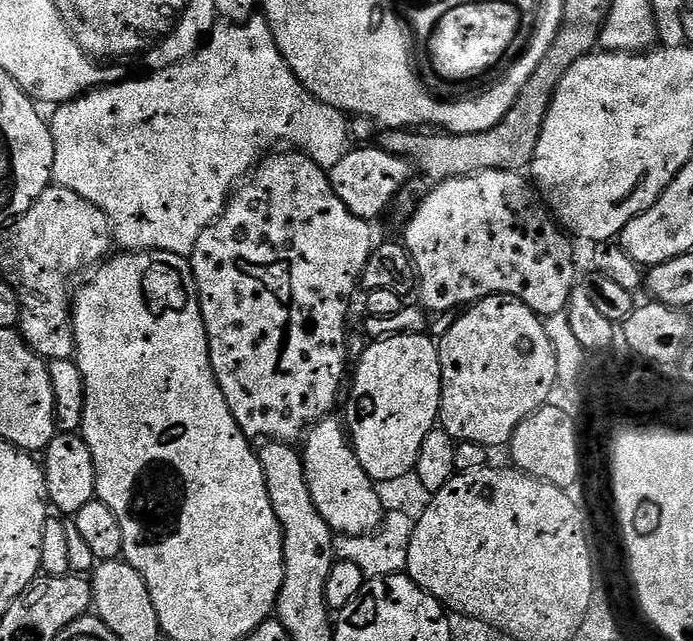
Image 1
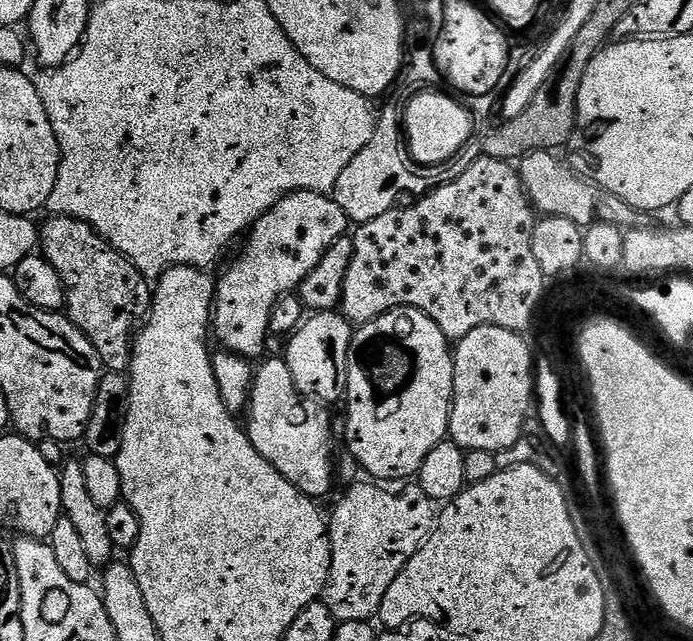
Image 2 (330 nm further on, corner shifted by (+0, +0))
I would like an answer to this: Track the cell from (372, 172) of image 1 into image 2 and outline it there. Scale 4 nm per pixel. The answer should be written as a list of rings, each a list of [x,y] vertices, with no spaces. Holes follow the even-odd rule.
[[[389,99],[383,105],[383,112],[379,113],[374,138],[370,138],[370,142],[366,142],[366,146],[354,158],[354,162],[350,162],[350,166],[346,166],[346,170],[342,170],[342,178],[338,178],[336,183],[334,199],[338,202],[338,206],[342,206],[349,221],[356,226],[370,222],[374,218],[382,218],[382,214],[397,207],[399,200],[396,199],[403,192],[427,194],[433,188],[439,188],[450,176],[450,166],[442,166],[442,168],[428,170],[428,172],[408,170],[406,156],[404,156],[404,152],[400,152],[400,142],[398,142],[398,136],[394,134],[396,130],[392,130],[398,124],[398,120],[396,120],[398,104]]]

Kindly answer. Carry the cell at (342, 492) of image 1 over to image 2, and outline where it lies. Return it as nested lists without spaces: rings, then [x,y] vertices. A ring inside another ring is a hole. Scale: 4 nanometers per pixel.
[[[265,359],[264,365],[255,369],[252,378],[252,396],[248,399],[246,431],[254,450],[278,470],[302,494],[313,498],[321,498],[332,488],[332,420],[328,417],[329,409],[318,400],[303,396],[294,386],[294,378],[288,369],[287,359]]]

